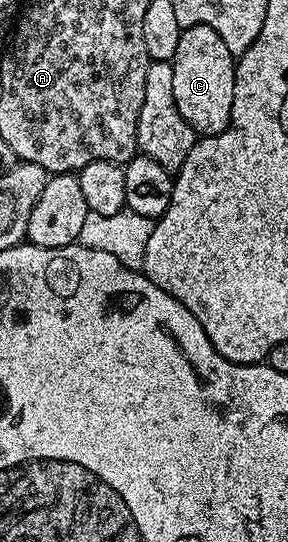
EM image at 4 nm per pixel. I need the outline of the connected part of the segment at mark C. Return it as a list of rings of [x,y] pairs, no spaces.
[[[209,25],[184,27],[177,41],[177,53],[171,59],[173,69],[173,101],[196,136],[216,135],[229,125],[233,113],[233,85],[237,59],[229,53],[225,41],[209,29]]]

